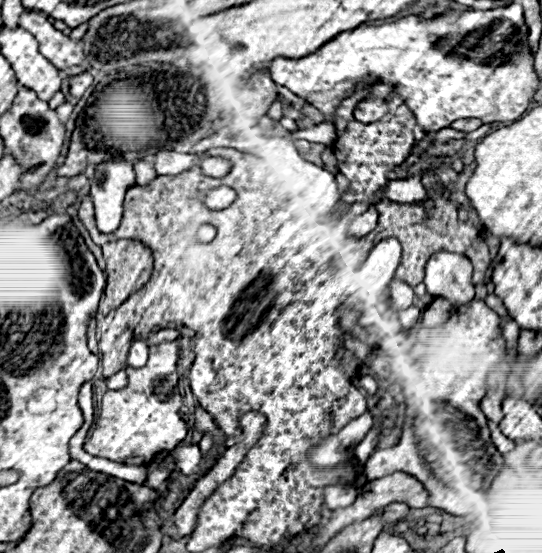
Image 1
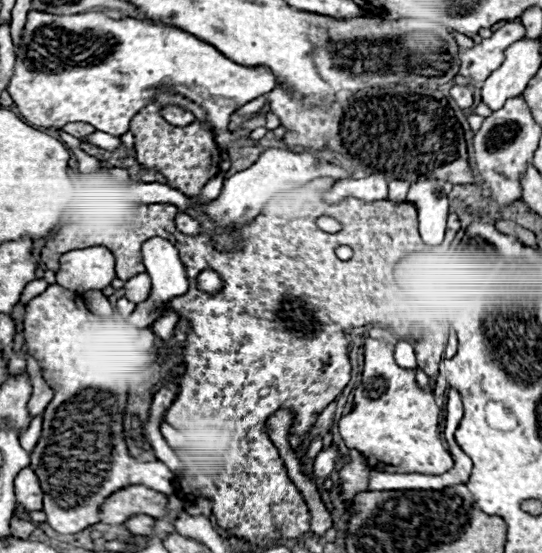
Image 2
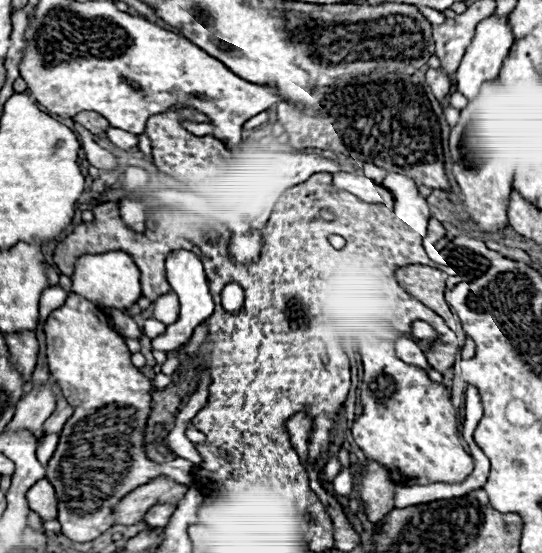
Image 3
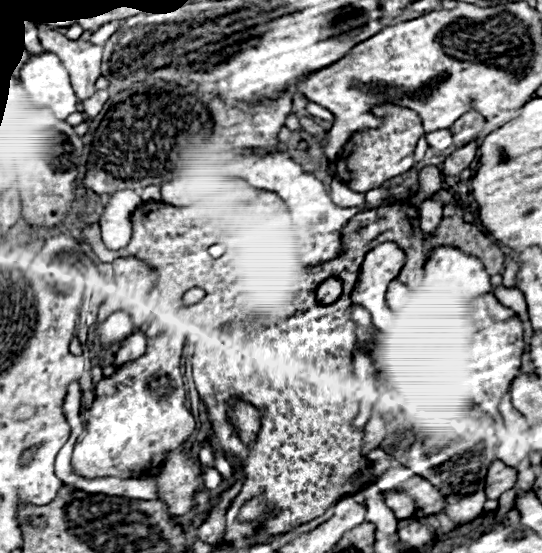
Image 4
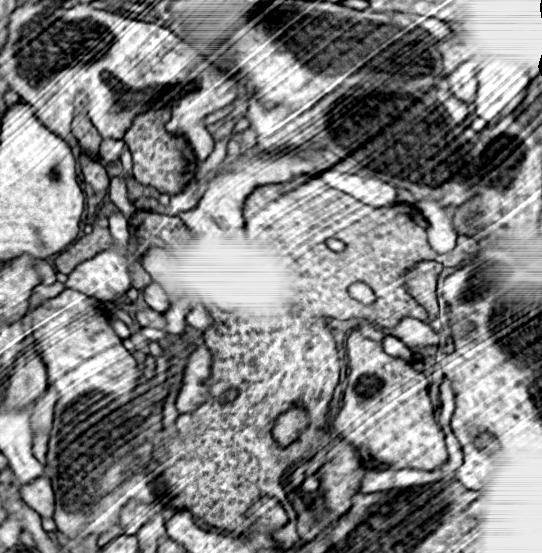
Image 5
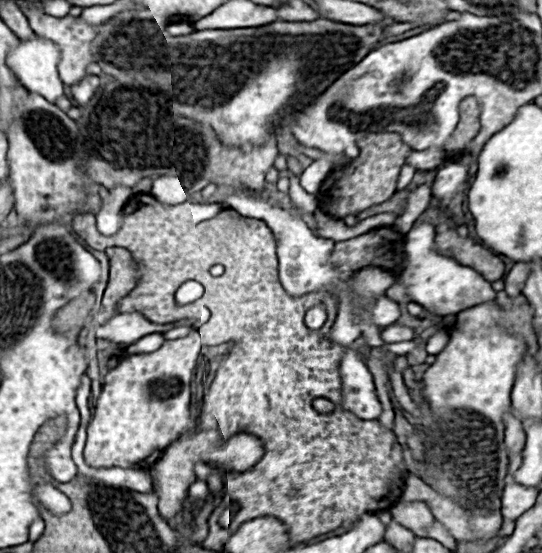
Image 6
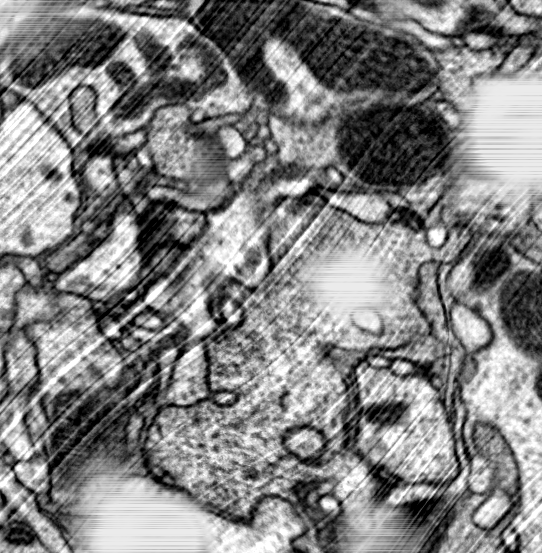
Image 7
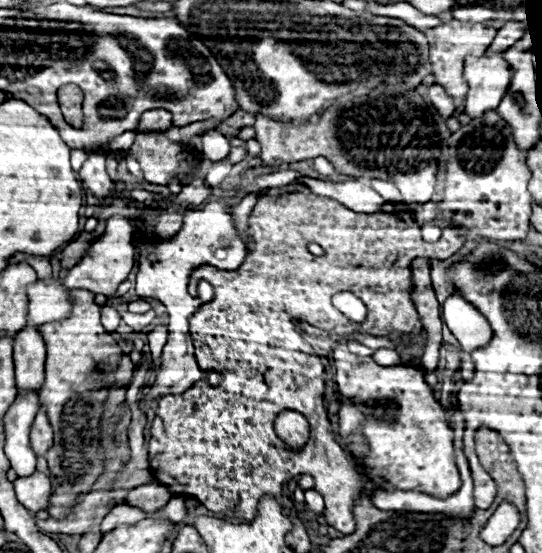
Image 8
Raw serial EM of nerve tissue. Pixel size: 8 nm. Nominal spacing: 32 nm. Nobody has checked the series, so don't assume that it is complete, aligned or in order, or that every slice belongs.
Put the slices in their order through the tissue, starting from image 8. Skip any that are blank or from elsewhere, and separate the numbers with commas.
8, 7, 6, 5, 4, 3, 2, 1

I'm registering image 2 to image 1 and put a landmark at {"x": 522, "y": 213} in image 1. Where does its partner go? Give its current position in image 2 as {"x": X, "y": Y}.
{"x": 12, "y": 213}

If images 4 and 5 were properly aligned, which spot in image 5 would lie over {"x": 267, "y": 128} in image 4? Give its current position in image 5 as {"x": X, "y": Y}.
{"x": 269, "y": 127}

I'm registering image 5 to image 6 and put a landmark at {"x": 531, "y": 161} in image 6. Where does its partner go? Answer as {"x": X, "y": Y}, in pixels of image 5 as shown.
{"x": 27, "y": 169}

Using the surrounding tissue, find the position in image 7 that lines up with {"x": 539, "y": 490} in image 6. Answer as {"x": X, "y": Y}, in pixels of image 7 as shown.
{"x": 12, "y": 466}

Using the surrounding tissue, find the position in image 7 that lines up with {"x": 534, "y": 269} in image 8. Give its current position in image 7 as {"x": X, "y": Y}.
{"x": 535, "y": 269}

